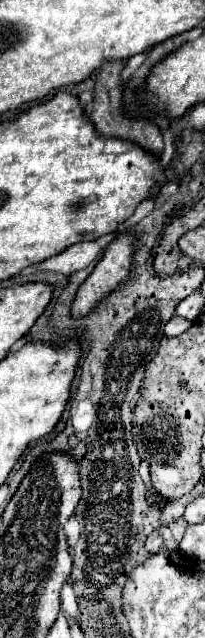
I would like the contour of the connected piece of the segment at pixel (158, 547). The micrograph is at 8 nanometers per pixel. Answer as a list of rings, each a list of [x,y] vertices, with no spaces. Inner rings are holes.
[[[151,533],[151,535],[147,537],[147,541],[145,541],[145,549],[147,549],[149,553],[161,553],[161,551],[165,549],[161,535],[159,535],[159,533]]]

